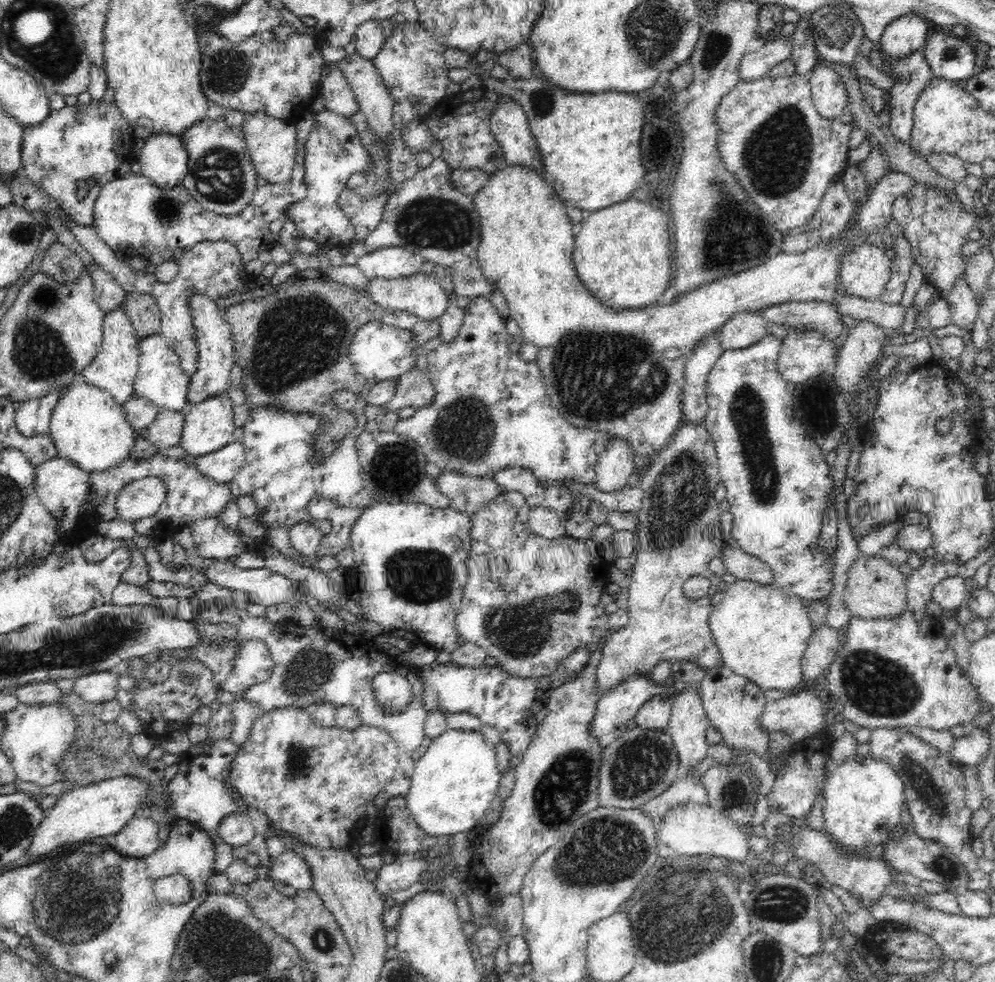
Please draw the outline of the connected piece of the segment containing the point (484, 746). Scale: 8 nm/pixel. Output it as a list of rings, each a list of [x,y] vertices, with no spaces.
[[[446,729],[440,736],[433,738],[424,754],[416,761],[414,773],[408,794],[406,795],[406,803],[408,803],[408,811],[412,813],[416,825],[432,836],[452,836],[458,834],[458,832],[469,832],[473,830],[482,820],[482,816],[490,808],[490,802],[494,800],[494,796],[497,795],[499,784],[502,776],[500,769],[498,769],[498,759],[496,758],[496,749],[494,745],[491,745],[484,739],[481,731],[466,731],[464,729]]]

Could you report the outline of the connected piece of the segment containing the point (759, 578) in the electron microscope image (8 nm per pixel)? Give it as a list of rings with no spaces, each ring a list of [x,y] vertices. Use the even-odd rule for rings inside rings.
[[[725,544],[719,558],[722,559],[726,571],[736,576],[737,579],[754,581],[760,585],[774,583],[773,572],[766,562],[744,553],[739,547],[731,548]]]

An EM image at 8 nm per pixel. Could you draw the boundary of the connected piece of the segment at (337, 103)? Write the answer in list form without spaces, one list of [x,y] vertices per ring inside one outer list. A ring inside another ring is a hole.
[[[329,64],[321,79],[319,92],[323,96],[326,109],[343,117],[351,117],[359,108],[356,95],[347,84],[346,78],[337,64]]]

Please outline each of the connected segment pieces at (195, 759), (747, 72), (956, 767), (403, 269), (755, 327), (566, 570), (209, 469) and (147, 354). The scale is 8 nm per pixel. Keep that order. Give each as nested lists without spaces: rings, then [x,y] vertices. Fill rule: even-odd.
[[[216,740],[192,745],[179,755],[177,762],[178,774],[167,785],[169,798],[173,802],[173,813],[180,819],[190,821],[208,833],[214,843],[214,872],[224,873],[226,868],[235,860],[233,847],[226,844],[218,834],[220,822],[226,816],[243,810],[240,801],[232,799],[222,782],[226,768],[238,754],[239,746],[231,740]]]
[[[774,40],[758,50],[758,52],[747,52],[740,62],[740,79],[745,82],[753,82],[766,78],[768,72],[780,62],[791,58],[793,41]]]
[[[898,727],[871,729],[869,754],[880,762],[888,763],[896,771],[905,786],[905,801],[912,815],[913,829],[924,840],[940,843],[951,849],[954,854],[960,852],[971,841],[972,811],[966,806],[966,778],[963,766],[942,755],[938,749]]]
[[[385,246],[357,258],[357,265],[368,278],[386,280],[404,278],[420,272],[425,260],[419,254],[400,246]]]
[[[759,311],[734,314],[718,330],[718,339],[723,350],[748,348],[764,338],[767,320]]]
[[[502,492],[471,517],[473,528],[471,531],[472,549],[469,559],[469,577],[461,600],[460,612],[456,614],[455,618],[456,631],[460,638],[464,640],[464,643],[474,643],[486,649],[488,656],[497,658],[498,665],[504,672],[523,679],[551,675],[560,662],[570,656],[576,649],[582,646],[589,647],[591,644],[598,644],[600,639],[612,630],[608,614],[604,611],[605,606],[600,601],[600,596],[605,592],[605,588],[610,582],[607,572],[612,566],[612,563],[603,557],[602,547],[591,538],[578,540],[566,536],[547,539],[534,534],[529,526],[530,510],[531,508],[527,506],[525,497],[522,494],[518,492]]]
[[[233,440],[216,452],[197,457],[197,470],[212,481],[230,484],[245,463],[245,448],[240,440]]]
[[[158,332],[139,339],[139,349],[139,369],[134,381],[134,394],[154,403],[158,412],[185,411],[189,406],[187,398],[191,380],[190,376],[184,374],[179,363],[179,356],[172,350],[169,340]]]

